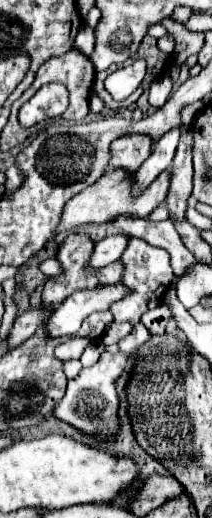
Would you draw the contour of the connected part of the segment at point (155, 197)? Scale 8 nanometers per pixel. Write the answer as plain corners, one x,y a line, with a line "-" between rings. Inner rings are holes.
108,169
96,183
92,183
90,187
86,187
82,193
78,193
76,197
72,197
66,203
66,207
62,211
62,219
60,219
58,227
54,229
54,235
62,233
62,231
78,231
86,225
108,225
122,215
146,219
166,199
170,177
168,177
168,173
162,173
146,189
146,195
140,195
138,199
130,199
130,183
132,183
132,179
126,179
126,175
122,175
122,171
110,171

